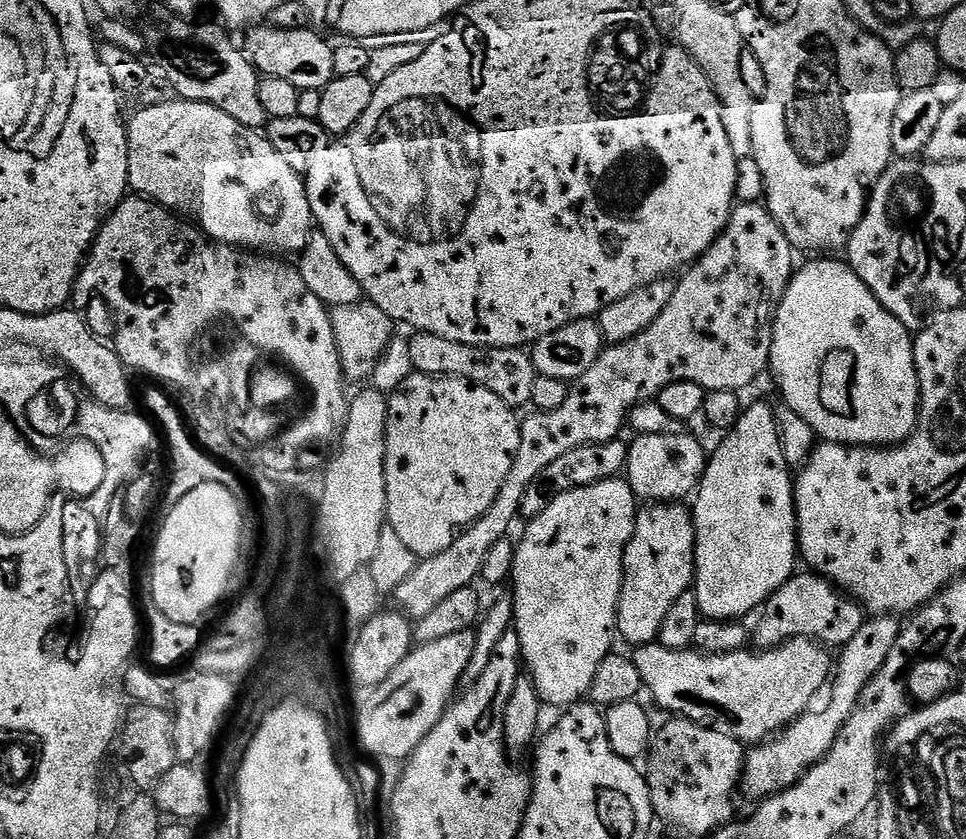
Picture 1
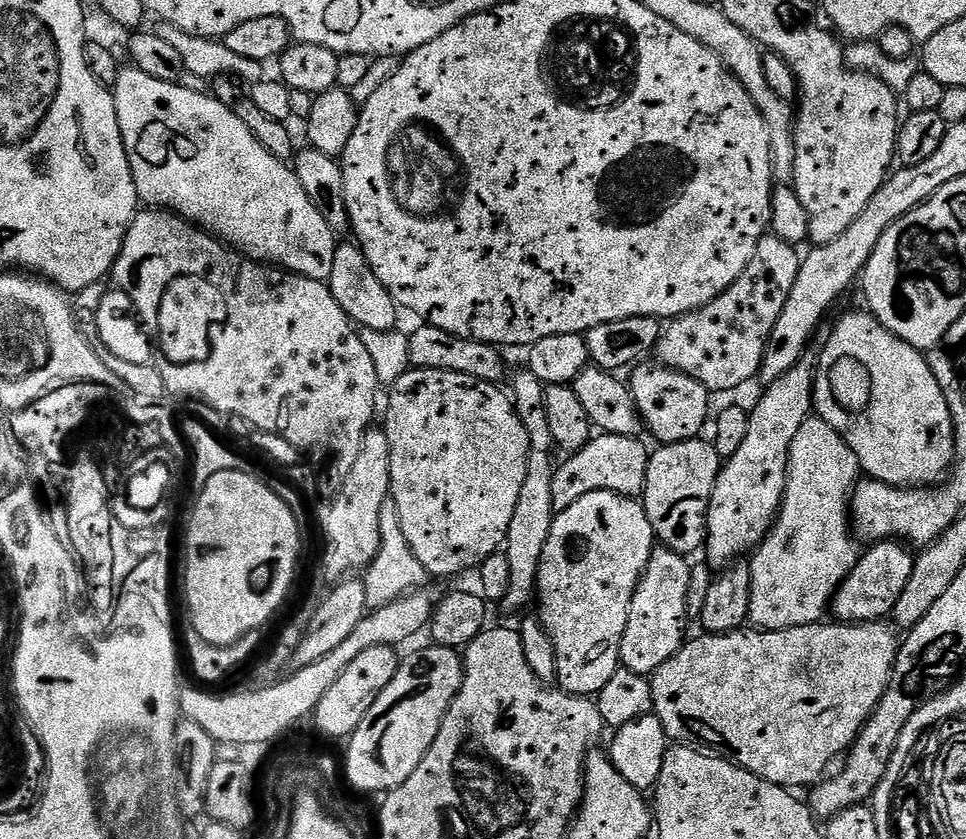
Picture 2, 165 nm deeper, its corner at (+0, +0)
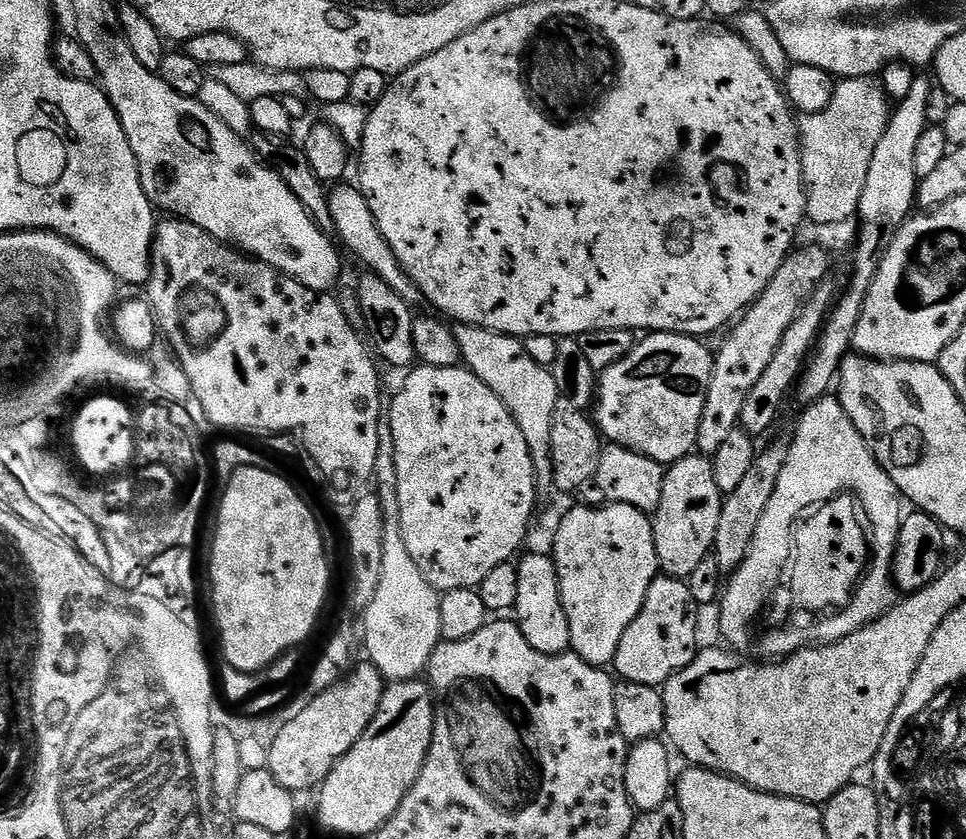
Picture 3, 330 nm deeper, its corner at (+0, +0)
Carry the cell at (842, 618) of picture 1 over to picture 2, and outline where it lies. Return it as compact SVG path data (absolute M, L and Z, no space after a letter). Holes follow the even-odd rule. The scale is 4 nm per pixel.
M881 540L873 543L869 548L872 549L865 556L863 553L857 559L855 566L850 570L850 574L841 582L840 587L836 589L836 595L830 601L831 615L836 615L833 617L837 621L845 624L871 624L891 617L894 602L898 602L906 582L910 582L910 570L914 570L914 556L913 553L907 552L909 549L903 543L894 540Z

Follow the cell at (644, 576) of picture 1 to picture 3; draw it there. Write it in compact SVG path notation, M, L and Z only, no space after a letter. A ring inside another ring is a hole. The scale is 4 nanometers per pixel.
M657 575L642 602L642 610L634 622L630 622L622 634L622 640L618 642L614 661L615 675L620 675L621 681L629 680L651 688L660 688L667 684L675 672L681 672L698 651L691 608L694 608L694 601L683 579Z

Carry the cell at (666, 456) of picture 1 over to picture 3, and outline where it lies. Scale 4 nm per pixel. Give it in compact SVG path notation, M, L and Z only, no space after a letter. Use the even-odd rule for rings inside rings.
M707 455L687 456L665 471L660 505L651 517L656 556L663 575L686 578L698 562L709 559L721 503L722 493L718 482L714 482L712 462Z

